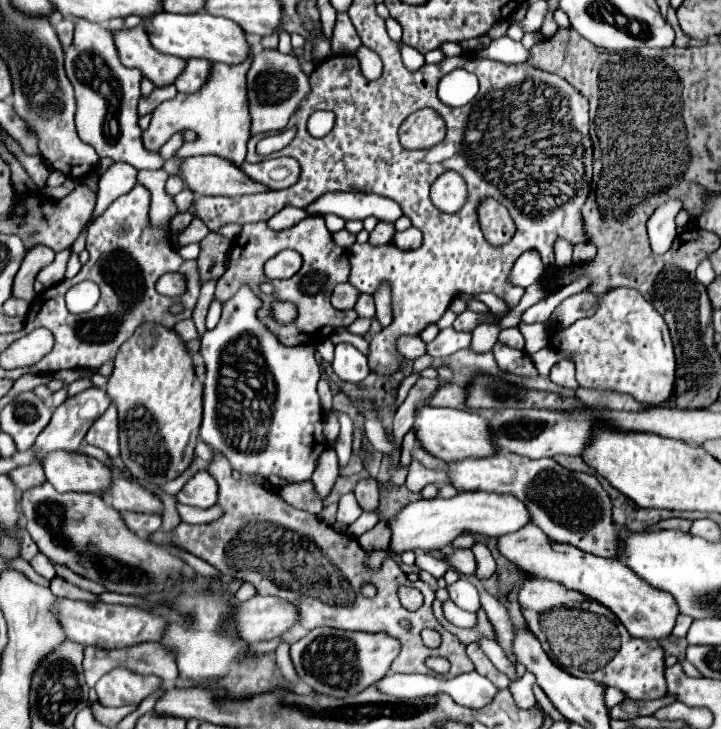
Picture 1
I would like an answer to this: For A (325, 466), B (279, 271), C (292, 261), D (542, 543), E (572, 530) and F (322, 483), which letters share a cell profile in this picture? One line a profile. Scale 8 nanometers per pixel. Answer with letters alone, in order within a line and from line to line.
A F
B C
D
E

